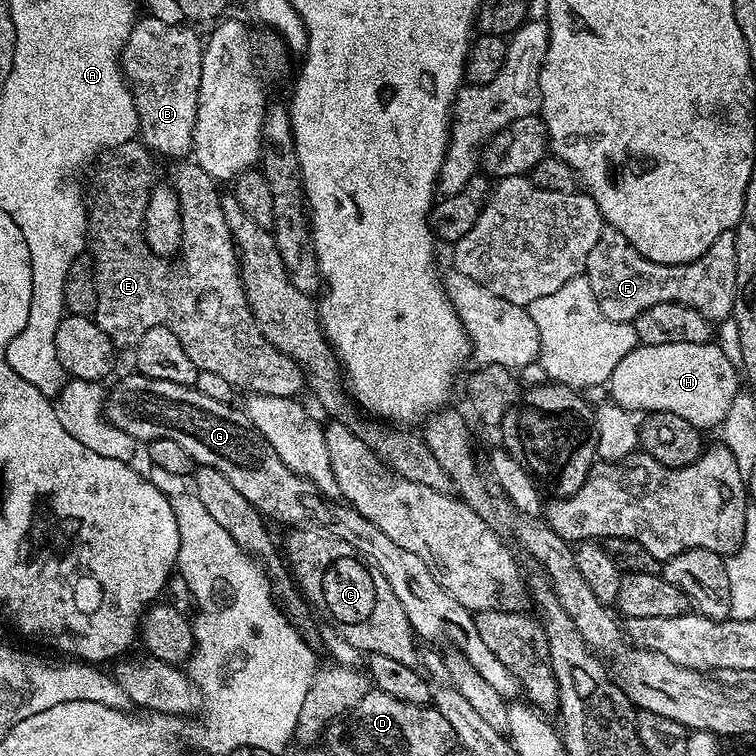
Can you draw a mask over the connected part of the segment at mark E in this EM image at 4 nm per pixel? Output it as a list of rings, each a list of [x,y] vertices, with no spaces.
[[[133,142],[111,149],[110,154],[99,161],[101,164],[96,172],[96,193],[93,196],[91,193],[90,196],[88,222],[88,244],[96,269],[98,294],[94,313],[96,324],[117,349],[131,349],[142,338],[142,334],[146,334],[146,330],[169,328],[178,338],[178,342],[182,342],[182,350],[190,354],[190,362],[194,362],[197,373],[209,372],[228,384],[249,388],[249,393],[258,396],[299,397],[299,392],[306,388],[304,370],[286,353],[269,344],[268,339],[257,328],[244,293],[244,284],[240,280],[240,268],[232,268],[232,259],[238,255],[238,249],[228,248],[232,236],[224,236],[226,224],[220,224],[224,212],[220,208],[221,193],[216,192],[217,181],[203,172],[195,162],[177,163],[180,165],[173,170],[170,181],[176,197],[180,200],[182,234],[178,255],[169,262],[165,257],[155,256],[150,250],[144,237],[144,211],[154,187],[152,175],[156,168],[152,165],[152,160],[154,161],[153,153],[143,144]]]

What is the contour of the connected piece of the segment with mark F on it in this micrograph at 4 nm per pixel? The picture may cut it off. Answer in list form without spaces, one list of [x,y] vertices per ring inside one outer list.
[[[604,226],[583,275],[588,277],[590,290],[594,290],[594,298],[598,298],[598,306],[610,322],[633,323],[650,306],[662,302],[685,304],[701,312],[709,322],[721,322],[731,317],[736,301],[736,233],[718,234],[714,246],[694,262],[659,264],[638,254],[618,230]]]

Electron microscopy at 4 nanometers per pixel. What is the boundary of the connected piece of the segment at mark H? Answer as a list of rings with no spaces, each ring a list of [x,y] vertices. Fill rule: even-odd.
[[[716,342],[706,343],[663,343],[659,346],[653,344],[638,344],[636,348],[626,354],[614,368],[614,373],[608,380],[606,388],[610,390],[609,399],[616,405],[633,414],[647,414],[662,412],[677,414],[685,418],[695,428],[707,430],[721,427],[728,411],[732,407],[735,396],[740,393],[742,380],[737,365],[734,365]]]

